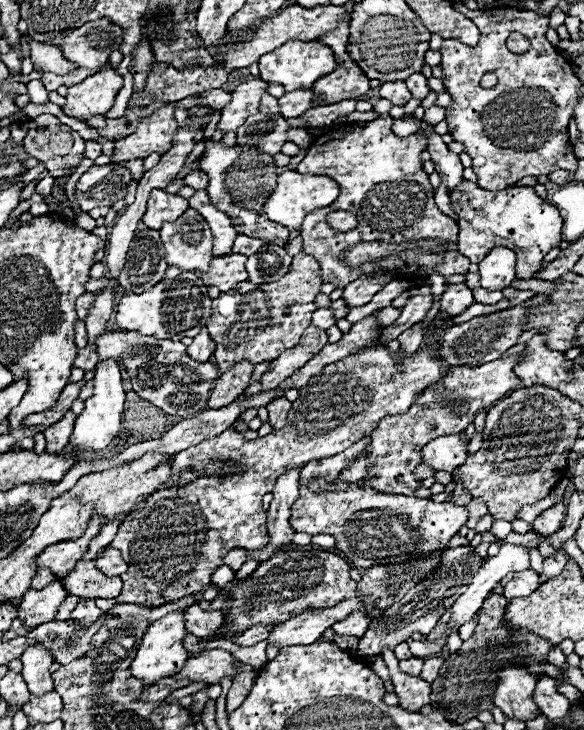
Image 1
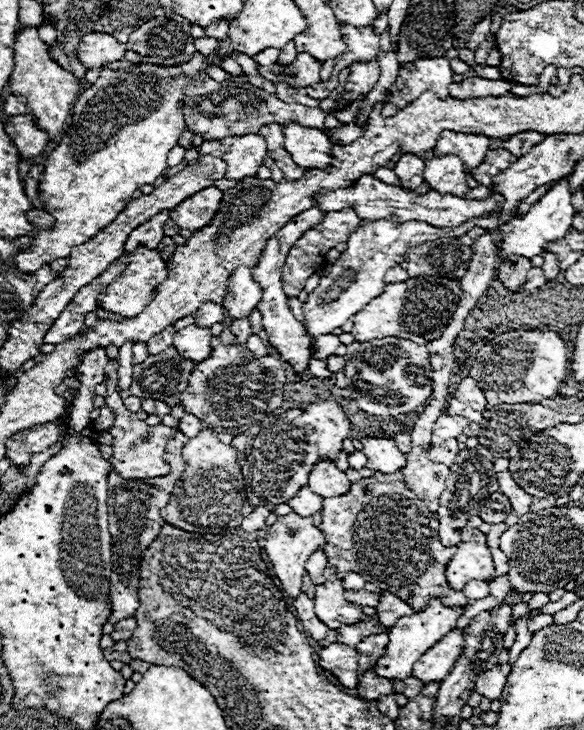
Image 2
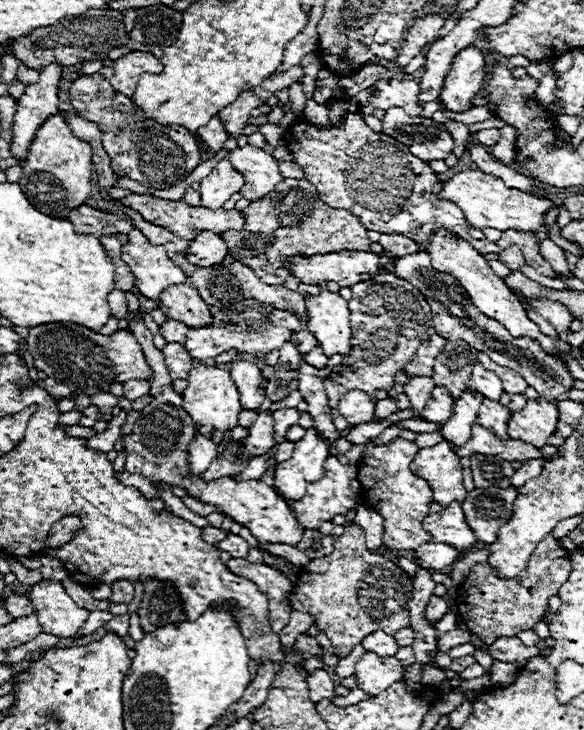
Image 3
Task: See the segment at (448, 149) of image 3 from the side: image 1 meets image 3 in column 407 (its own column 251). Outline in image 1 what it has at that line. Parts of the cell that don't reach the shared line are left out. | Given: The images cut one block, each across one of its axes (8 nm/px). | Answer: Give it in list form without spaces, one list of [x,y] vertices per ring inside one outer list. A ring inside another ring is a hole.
[[[256,112],[236,130],[238,144],[254,144],[262,152],[278,154],[288,140],[288,122],[282,114]]]

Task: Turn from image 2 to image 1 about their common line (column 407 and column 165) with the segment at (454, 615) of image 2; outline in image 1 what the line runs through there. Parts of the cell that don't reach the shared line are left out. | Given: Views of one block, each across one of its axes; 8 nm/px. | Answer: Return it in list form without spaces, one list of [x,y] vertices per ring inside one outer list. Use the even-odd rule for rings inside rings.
[[[184,610],[170,612],[164,618],[152,622],[148,626],[148,630],[146,630],[146,634],[144,634],[144,638],[142,638],[142,642],[138,646],[136,658],[130,664],[130,674],[134,678],[138,678],[144,686],[158,684],[162,678],[170,678],[172,674],[180,672],[184,662],[190,658],[188,652],[182,646],[182,640],[186,638],[186,628],[182,624],[182,614],[184,614]]]

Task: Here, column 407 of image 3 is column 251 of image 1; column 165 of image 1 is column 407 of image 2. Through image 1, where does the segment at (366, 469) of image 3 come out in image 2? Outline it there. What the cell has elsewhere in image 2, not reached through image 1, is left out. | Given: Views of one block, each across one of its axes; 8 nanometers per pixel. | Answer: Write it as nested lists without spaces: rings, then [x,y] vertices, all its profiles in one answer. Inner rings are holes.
[[[374,472],[372,480],[362,478],[358,484],[352,484],[348,496],[324,498],[320,530],[326,538],[326,580],[342,580],[348,572],[356,572],[380,590],[402,598],[414,612],[422,612],[434,598],[448,608],[468,606],[464,592],[452,590],[444,576],[456,548],[444,548],[440,544],[436,536],[436,514],[406,488],[402,472]],[[382,542],[404,542],[404,546]]]

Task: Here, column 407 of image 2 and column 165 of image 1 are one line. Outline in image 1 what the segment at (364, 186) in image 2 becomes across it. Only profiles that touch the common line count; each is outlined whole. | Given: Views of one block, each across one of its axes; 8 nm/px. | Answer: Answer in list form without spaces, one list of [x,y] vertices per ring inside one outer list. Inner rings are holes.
[[[152,190],[148,198],[148,208],[144,212],[142,222],[150,230],[160,230],[164,222],[176,220],[182,216],[182,212],[188,210],[188,200],[178,196],[178,194],[168,194],[166,190]]]

